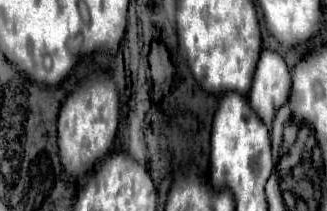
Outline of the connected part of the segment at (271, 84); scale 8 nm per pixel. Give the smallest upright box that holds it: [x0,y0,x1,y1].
[248,49,292,127]

